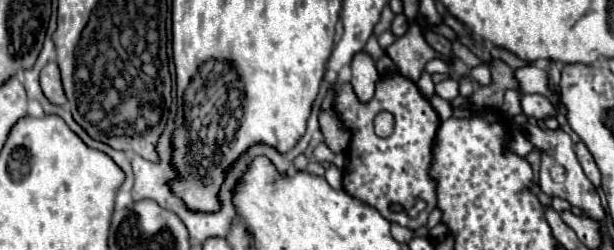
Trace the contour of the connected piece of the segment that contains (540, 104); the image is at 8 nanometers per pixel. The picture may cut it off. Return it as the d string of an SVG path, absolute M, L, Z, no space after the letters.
M526 93L526 95L522 95L520 105L522 105L522 111L528 117L534 117L538 121L544 121L544 119L548 119L552 115L558 115L556 107L552 105L552 101L548 101L548 97L540 97L538 93L532 93L532 95Z

